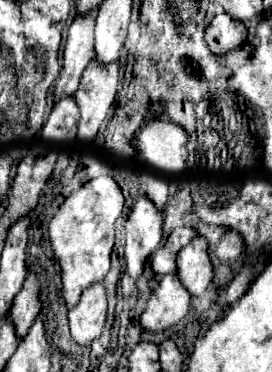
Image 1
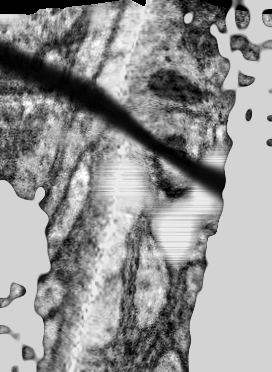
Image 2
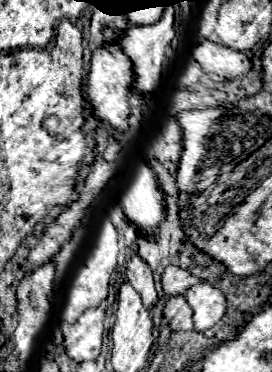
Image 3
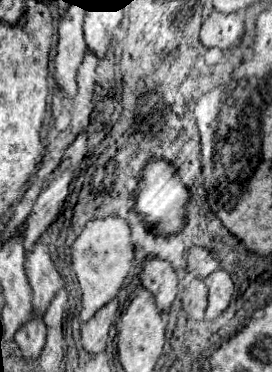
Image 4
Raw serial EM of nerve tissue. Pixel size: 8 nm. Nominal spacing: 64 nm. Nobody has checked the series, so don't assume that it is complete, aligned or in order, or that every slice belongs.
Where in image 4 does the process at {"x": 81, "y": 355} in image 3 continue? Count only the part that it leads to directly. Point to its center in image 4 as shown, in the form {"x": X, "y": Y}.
{"x": 94, "y": 336}

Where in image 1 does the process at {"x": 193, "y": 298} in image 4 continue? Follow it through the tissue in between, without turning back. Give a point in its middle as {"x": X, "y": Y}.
{"x": 171, "y": 302}

